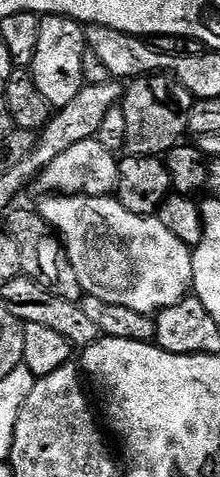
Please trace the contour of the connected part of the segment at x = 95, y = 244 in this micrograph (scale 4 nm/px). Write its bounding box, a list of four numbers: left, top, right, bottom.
[37,195,195,317]

